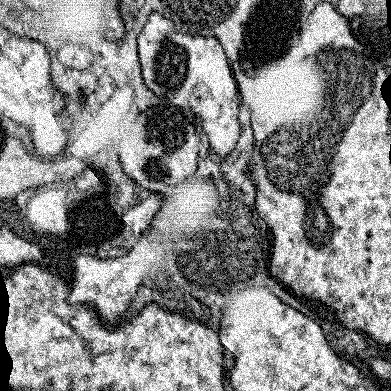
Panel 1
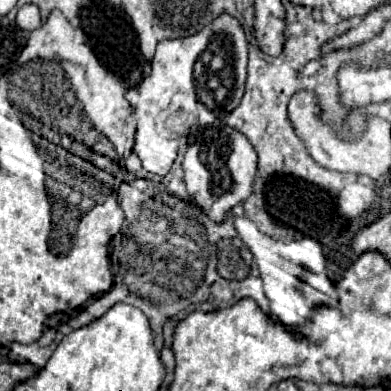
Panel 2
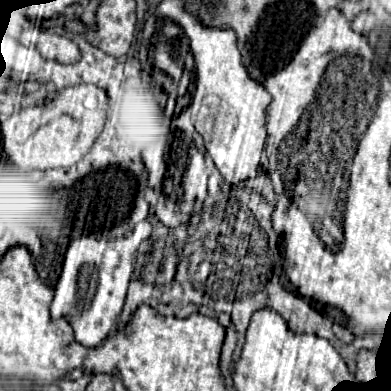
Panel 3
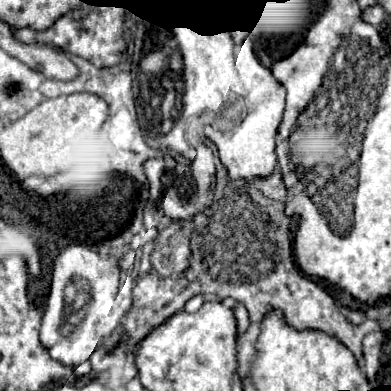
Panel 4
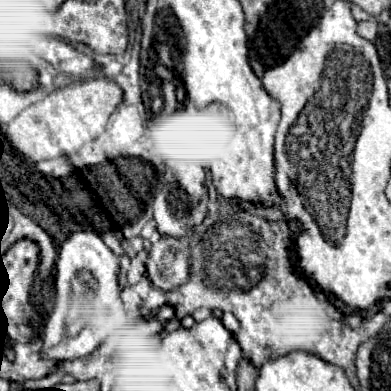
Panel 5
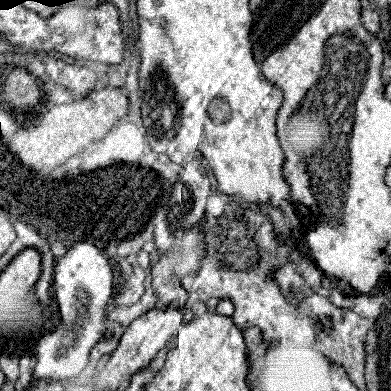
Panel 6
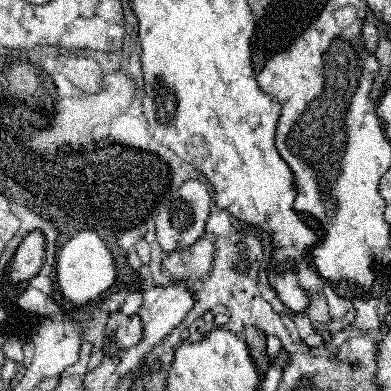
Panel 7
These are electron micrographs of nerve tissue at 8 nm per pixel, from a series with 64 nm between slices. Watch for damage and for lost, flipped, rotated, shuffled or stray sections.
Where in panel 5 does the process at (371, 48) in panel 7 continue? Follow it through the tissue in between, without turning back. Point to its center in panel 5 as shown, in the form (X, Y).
(367, 30)

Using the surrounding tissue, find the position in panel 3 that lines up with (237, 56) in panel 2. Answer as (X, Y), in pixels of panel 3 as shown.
(153, 56)

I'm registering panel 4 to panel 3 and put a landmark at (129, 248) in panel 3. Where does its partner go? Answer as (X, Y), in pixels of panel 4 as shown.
(121, 260)

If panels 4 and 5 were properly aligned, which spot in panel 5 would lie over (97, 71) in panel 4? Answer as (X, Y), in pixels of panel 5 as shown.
(105, 59)

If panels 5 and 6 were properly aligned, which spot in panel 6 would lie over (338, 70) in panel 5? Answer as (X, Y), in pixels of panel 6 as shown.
(339, 58)

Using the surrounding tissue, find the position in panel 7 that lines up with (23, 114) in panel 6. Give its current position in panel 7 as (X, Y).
(24, 102)

